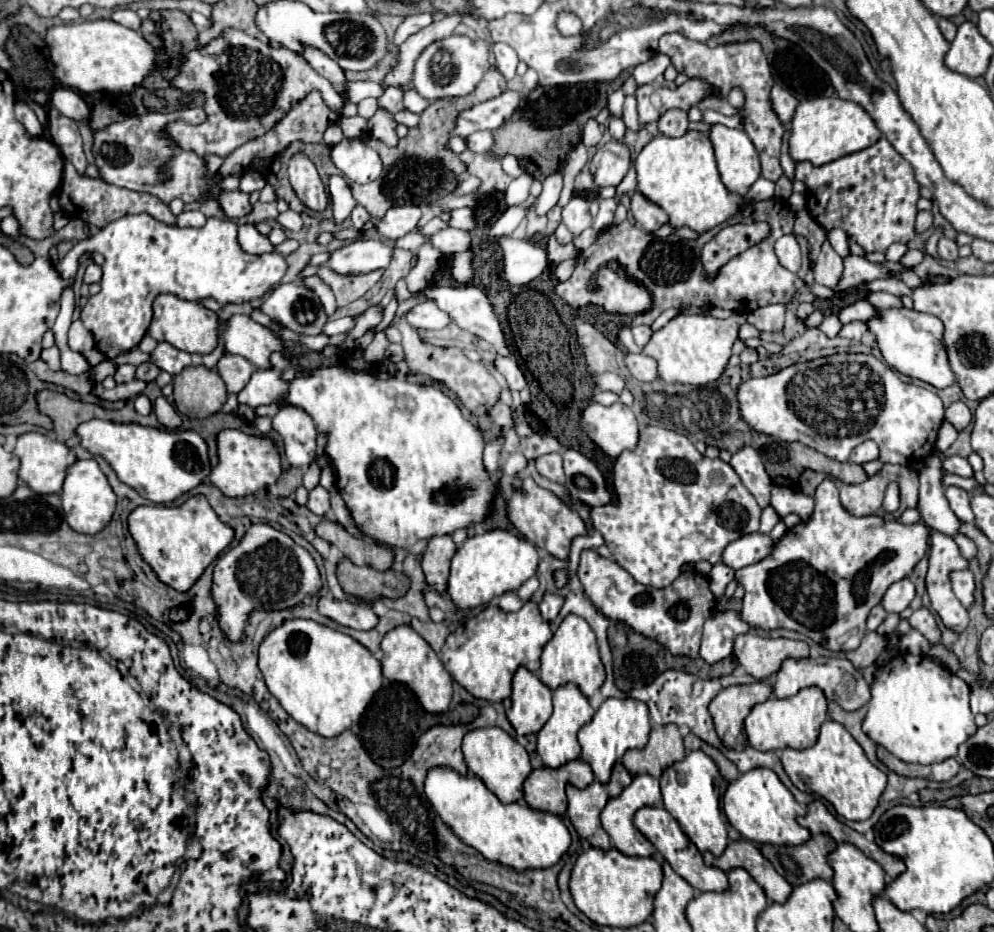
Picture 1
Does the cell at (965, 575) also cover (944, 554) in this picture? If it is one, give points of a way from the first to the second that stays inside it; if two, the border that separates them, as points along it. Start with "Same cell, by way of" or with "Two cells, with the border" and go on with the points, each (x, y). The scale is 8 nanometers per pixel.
Two cells, with the border (968, 569), (951, 572), (950, 581), (951, 588), (953, 589), (955, 596), (961, 601), (961, 604), (963, 604), (963, 606), (969, 610)

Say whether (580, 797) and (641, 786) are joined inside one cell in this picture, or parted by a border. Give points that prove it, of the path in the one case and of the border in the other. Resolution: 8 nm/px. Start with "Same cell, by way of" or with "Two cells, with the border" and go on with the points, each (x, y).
Two cells, with the border (602, 825), (600, 815), (603, 808), (605, 808), (611, 798), (619, 796), (633, 781), (634, 777)

